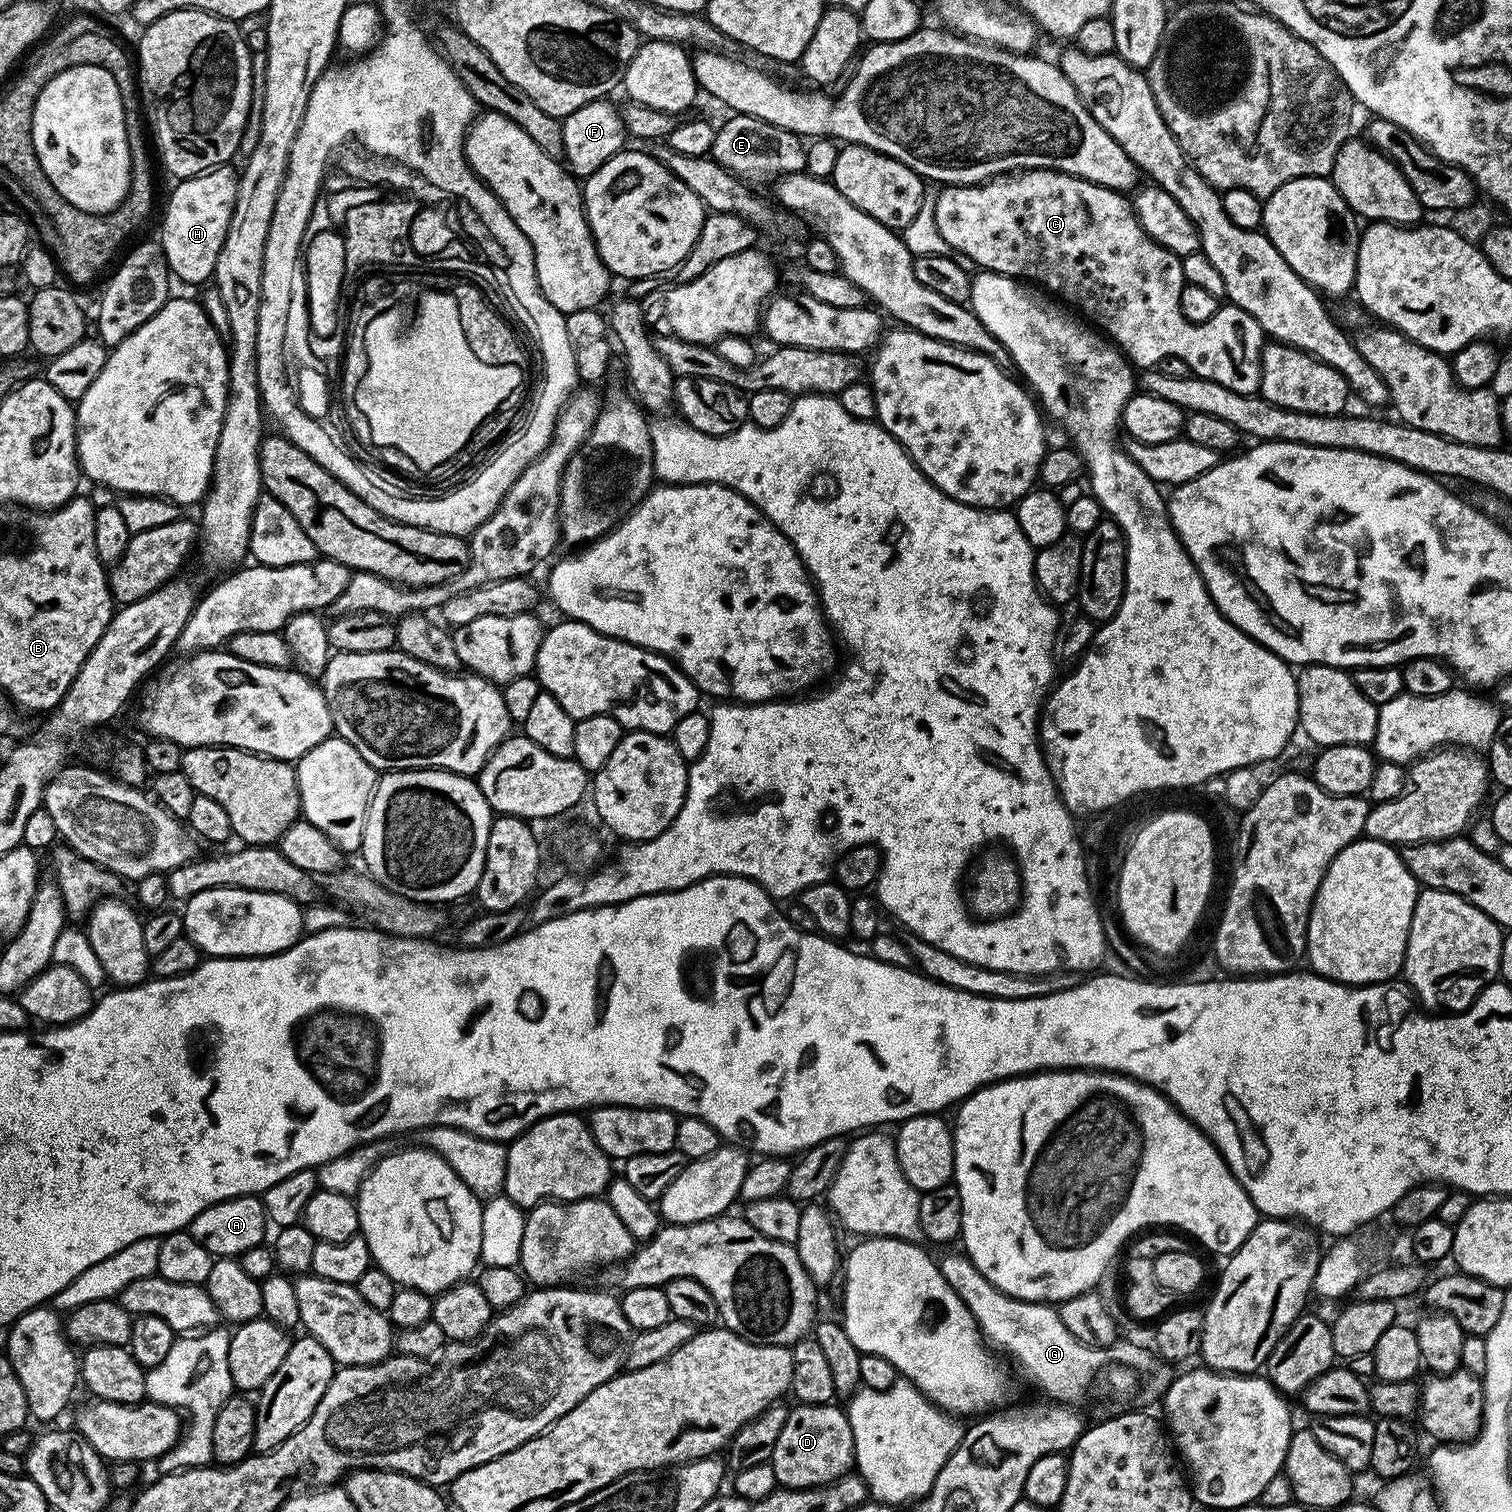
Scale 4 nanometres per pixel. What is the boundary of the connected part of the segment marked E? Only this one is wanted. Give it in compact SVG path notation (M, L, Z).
M732 114L729 117L724 125L721 123L717 127L710 155L739 180L749 186L757 186L766 183L768 179L771 181L786 174L805 171L806 144L801 137L795 136L790 130L770 126L770 122L762 122L753 116Z

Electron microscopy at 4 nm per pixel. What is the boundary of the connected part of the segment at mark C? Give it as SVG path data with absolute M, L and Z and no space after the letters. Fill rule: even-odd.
M1053 168L1010 172L983 184L953 184L941 187L939 191L934 196L938 234L942 234L953 252L966 254L966 258L974 261L977 269L1014 276L1039 286L1095 325L1137 369L1155 369L1162 358L1173 356L1182 358L1182 362L1190 366L1193 376L1218 382L1218 386L1226 386L1238 394L1259 393L1260 355L1266 337L1258 322L1231 302L1221 306L1214 318L1201 324L1184 317L1180 309L1180 295L1185 285L1182 259L1146 234L1136 217L1133 201L1125 193L1065 172L1056 172Z

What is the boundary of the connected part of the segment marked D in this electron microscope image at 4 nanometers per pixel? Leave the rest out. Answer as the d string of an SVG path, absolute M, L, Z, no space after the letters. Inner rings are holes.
M835 1403L800 1404L789 1411L770 1461L779 1487L820 1488L853 1471L856 1462L854 1434L850 1430L847 1411L836 1407Z

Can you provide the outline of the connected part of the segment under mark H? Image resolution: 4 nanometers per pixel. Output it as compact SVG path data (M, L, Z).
M221 166L211 168L200 176L181 179L177 184L180 185L173 190L168 209L164 212L164 225L160 228L158 243L164 250L168 271L175 279L177 276L188 284L204 286L213 279L218 254L234 214L234 202L240 185L238 172L232 166Z

